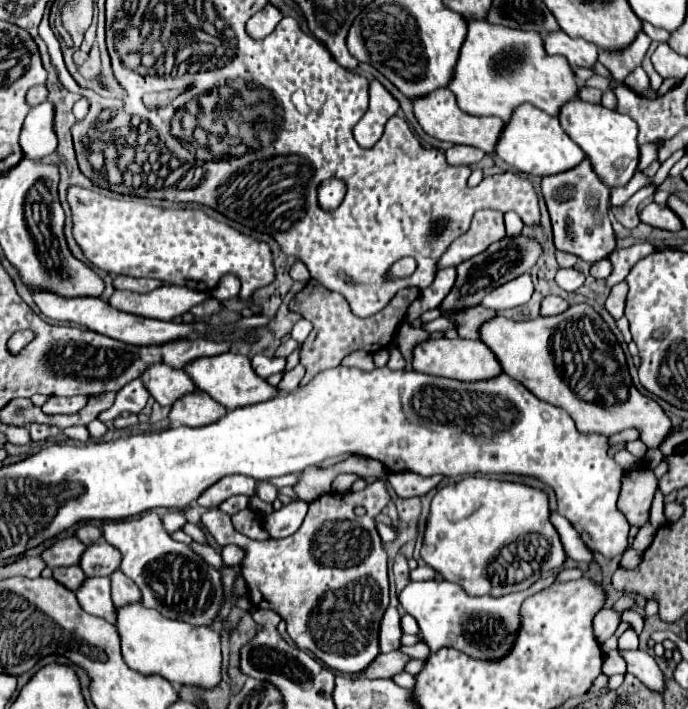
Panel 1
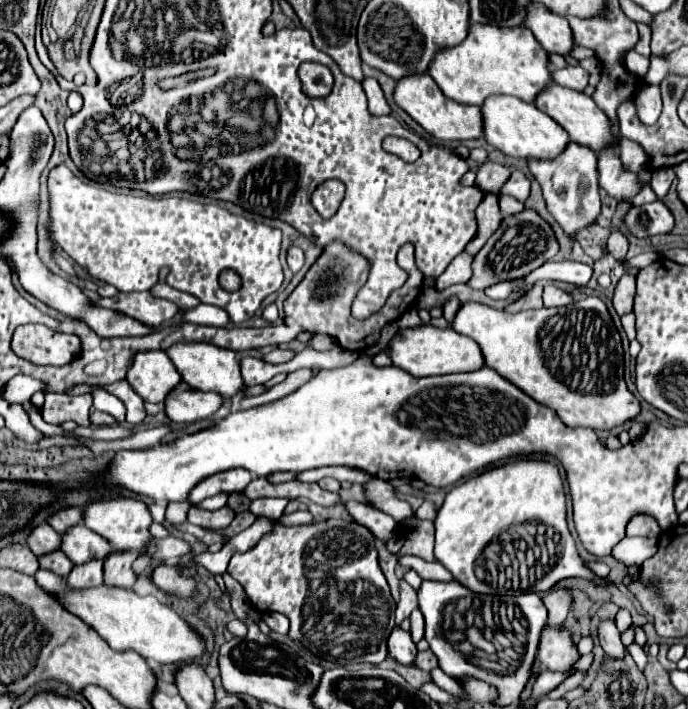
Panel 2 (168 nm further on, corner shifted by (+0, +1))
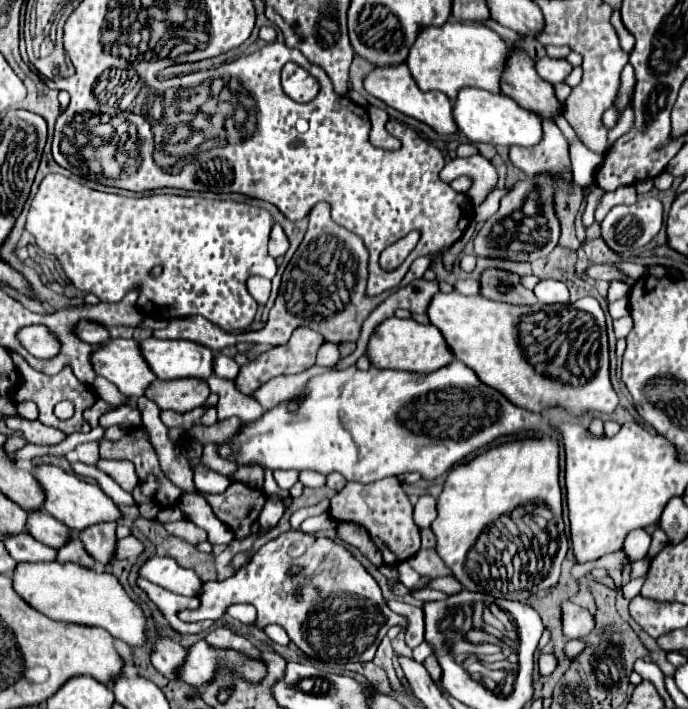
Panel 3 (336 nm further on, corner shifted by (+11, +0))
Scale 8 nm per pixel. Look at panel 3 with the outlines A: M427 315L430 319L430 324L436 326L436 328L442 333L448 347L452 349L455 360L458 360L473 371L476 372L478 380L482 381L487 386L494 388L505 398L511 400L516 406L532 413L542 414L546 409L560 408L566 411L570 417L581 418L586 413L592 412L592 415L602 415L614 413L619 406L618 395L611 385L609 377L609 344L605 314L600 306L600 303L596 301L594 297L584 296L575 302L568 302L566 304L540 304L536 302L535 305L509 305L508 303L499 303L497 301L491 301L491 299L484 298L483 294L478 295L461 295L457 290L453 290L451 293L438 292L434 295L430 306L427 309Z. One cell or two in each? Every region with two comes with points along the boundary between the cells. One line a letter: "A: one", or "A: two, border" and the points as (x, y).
A: one

